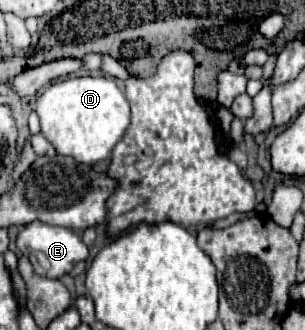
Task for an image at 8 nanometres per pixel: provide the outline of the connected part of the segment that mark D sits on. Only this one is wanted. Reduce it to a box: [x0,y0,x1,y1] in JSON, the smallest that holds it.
[36,77,130,165]

